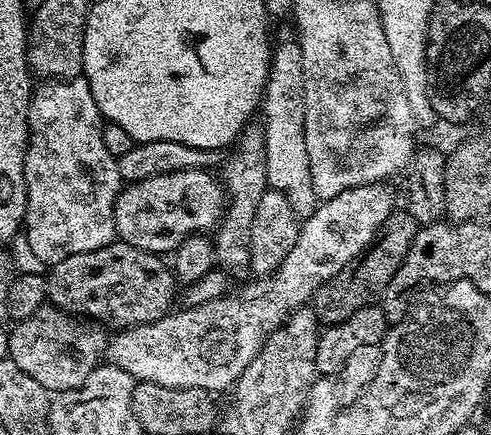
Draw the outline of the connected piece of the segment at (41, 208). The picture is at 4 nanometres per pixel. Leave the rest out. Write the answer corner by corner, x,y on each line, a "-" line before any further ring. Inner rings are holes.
85,76
73,77
71,81
46,81
39,85
42,86
33,90
28,109
30,142
24,155
24,237
26,233
31,255
49,267
68,259
68,255
96,251
115,240
114,203
124,188
124,182
118,170
118,158
104,147
104,118
96,107
96,99
92,99

